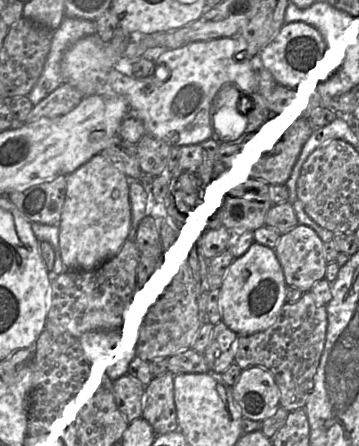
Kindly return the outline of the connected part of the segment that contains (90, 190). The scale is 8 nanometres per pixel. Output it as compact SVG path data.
M102 155L68 176L59 224L61 258L68 271L94 271L118 255L132 227L130 186L127 176Z

